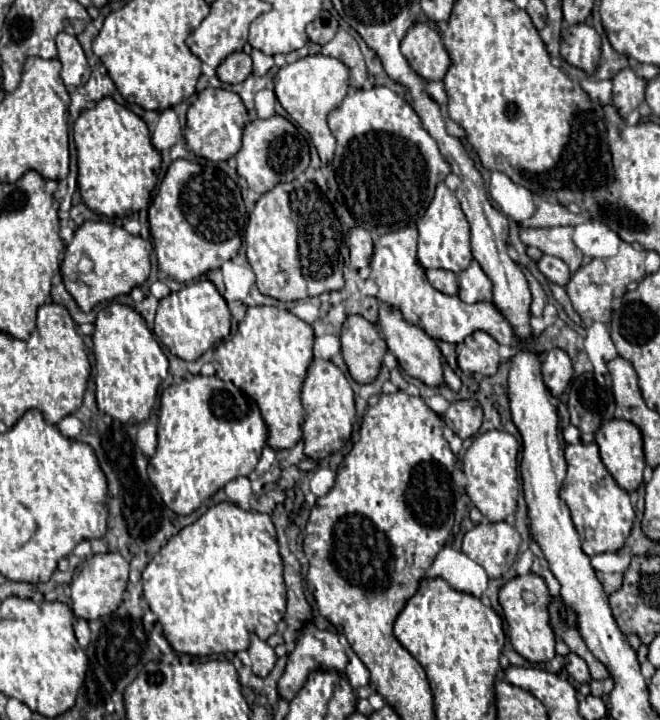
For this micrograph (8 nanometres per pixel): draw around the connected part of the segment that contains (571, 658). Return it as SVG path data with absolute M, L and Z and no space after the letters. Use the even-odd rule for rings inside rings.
M569 652L565 656L565 670L569 672L571 678L575 678L577 682L591 682L591 676L589 676L589 670L587 670L587 664L583 658L579 658L577 654Z

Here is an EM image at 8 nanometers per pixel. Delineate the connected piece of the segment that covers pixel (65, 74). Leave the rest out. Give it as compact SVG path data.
M61 32L57 36L57 50L59 50L59 60L63 64L61 78L63 78L65 86L67 88L83 86L89 80L91 70L89 70L85 52L83 52L79 40L75 36L71 36L71 34Z

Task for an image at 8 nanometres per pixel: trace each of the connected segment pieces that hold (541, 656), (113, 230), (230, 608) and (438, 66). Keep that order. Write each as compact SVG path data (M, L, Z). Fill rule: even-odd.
M535 574L527 576L515 576L511 578L499 592L499 604L503 608L503 616L509 626L509 640L513 648L529 662L549 662L555 656L555 634L549 626L549 590L543 582L543 578Z
M83 222L73 240L67 244L65 258L61 264L63 284L67 292L75 298L83 312L89 312L99 302L109 302L121 294L129 294L131 288L143 284L149 276L149 254L151 242L141 236L125 232L121 226L109 222ZM83 258L89 258L89 264L83 266Z
M233 502L211 506L197 522L183 528L165 544L165 554L161 548L153 556L143 570L143 594L151 612L163 626L165 638L177 652L206 658L211 654L247 650L251 634L267 640L275 634L285 614L283 562L271 518L261 512L241 510Z
M415 24L401 42L401 52L413 70L427 82L443 80L451 66L451 58L441 42L437 30L427 24Z

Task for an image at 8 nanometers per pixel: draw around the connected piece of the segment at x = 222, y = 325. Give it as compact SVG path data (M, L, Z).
M197 280L183 286L179 292L173 292L167 298L159 300L153 332L159 342L171 350L171 354L183 360L197 360L217 340L229 336L231 312L225 298L219 294L211 280Z

